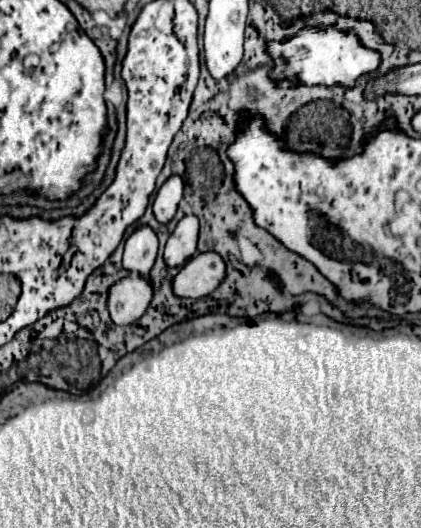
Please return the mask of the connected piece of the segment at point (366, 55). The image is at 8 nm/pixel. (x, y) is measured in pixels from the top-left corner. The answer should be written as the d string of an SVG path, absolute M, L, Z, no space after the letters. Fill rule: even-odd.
M304 25L294 37L286 41L266 41L266 53L272 59L270 79L274 83L288 81L292 83L292 87L340 85L344 89L352 89L362 75L370 75L378 71L382 63L380 51L362 45L356 33L338 31L332 25Z

